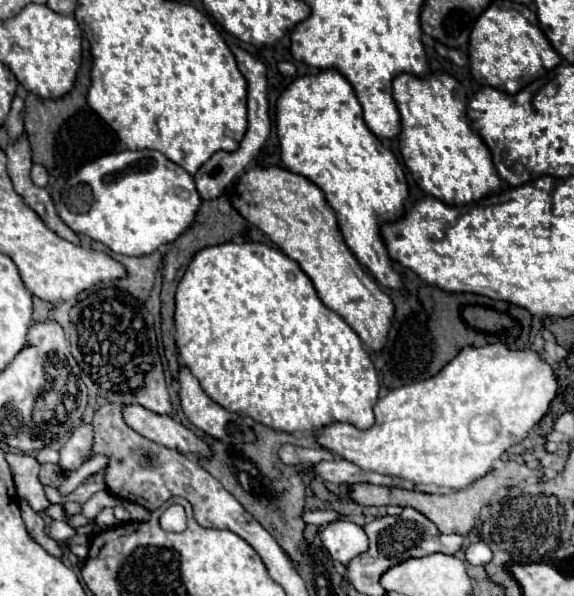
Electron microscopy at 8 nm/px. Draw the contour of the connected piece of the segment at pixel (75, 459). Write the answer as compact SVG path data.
M91 424L75 426L71 432L71 438L67 444L61 448L61 460L59 466L63 470L75 470L79 464L83 464L89 458L91 452L91 442L93 442L93 430Z

